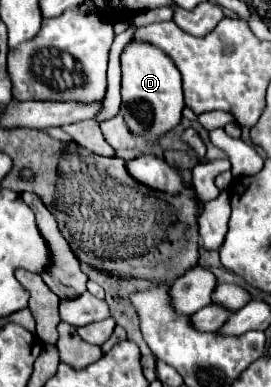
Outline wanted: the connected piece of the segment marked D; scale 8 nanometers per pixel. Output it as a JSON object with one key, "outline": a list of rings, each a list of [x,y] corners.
{"outline":[[[130,40],[122,54],[122,106],[120,112],[132,134],[144,136],[146,140],[154,142],[164,132],[172,130],[180,118],[184,108],[184,94],[182,94],[182,78],[172,62],[158,46],[150,46],[144,40]]]}

